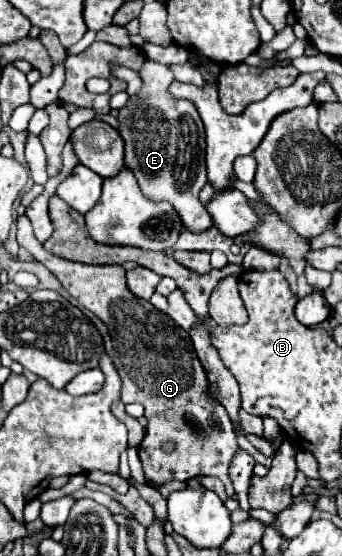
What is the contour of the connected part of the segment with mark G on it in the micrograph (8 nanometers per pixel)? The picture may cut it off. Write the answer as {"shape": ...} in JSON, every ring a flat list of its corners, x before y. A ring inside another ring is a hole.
{"shape":[[20,215,16,225,18,243,28,249,36,261,46,265,82,307,90,309,108,325,114,345,114,365,122,379,122,401,144,405,144,417,150,421,146,437,138,445,146,481,158,489,172,479,188,481,192,477,212,475,224,483,228,497,232,497,234,487,228,479,228,465,238,443,228,413,208,395,208,377,204,375,204,367,196,357,188,333,150,301,138,299,128,291,122,265,82,265,60,259,36,241,26,215],[164,443,174,443,174,451,166,453,162,449]]}

